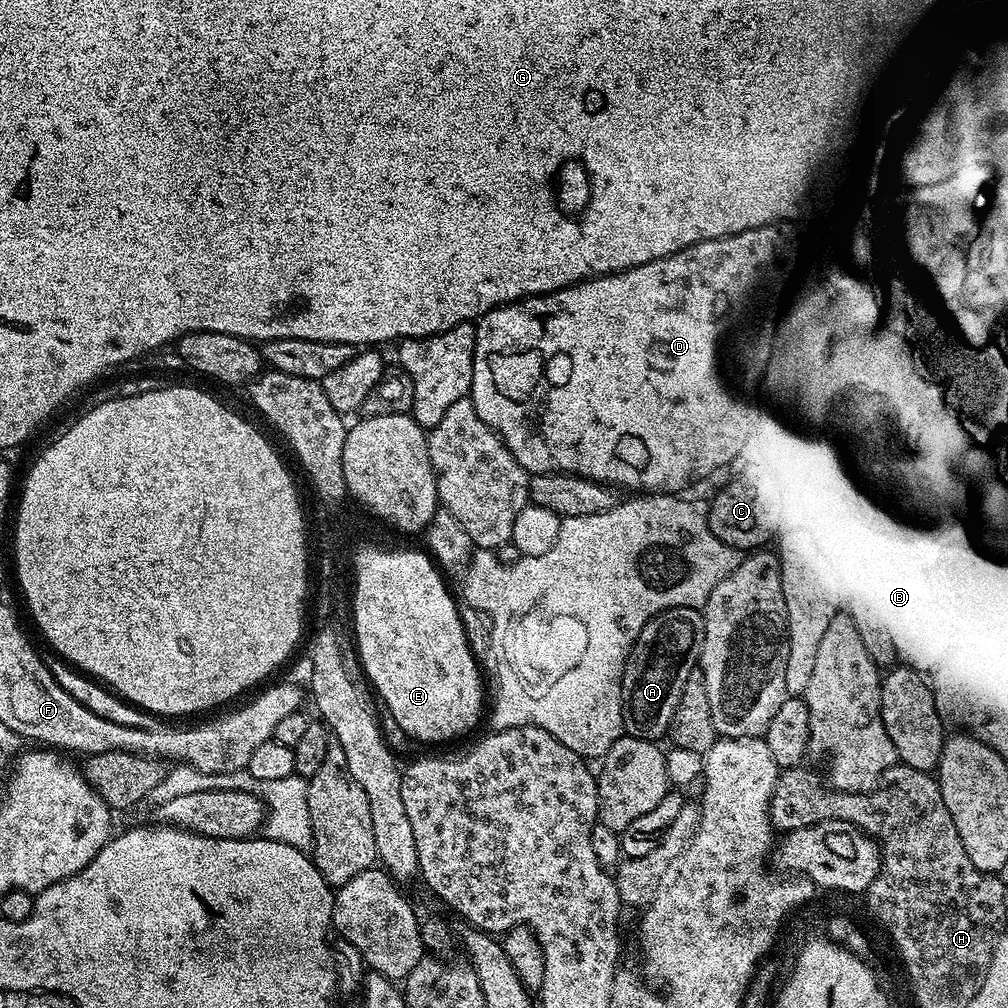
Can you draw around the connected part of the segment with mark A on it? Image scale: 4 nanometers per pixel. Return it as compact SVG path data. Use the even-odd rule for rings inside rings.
M679 611L662 612L646 622L636 632L636 641L624 663L624 673L620 679L622 694L622 722L625 733L634 738L642 738L653 742L667 737L668 723L674 714L674 706L678 706L678 698L682 695L682 686L686 686L686 678L698 664L698 628L687 620L687 615Z

